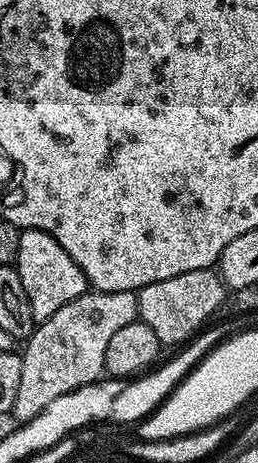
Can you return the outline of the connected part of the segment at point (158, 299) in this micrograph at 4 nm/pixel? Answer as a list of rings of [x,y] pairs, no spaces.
[[[211,268],[184,272],[169,280],[156,280],[156,284],[148,284],[137,291],[137,296],[138,318],[141,322],[148,324],[148,328],[156,332],[156,340],[163,347],[178,348],[195,337],[211,321],[209,318],[218,309],[223,309],[228,297],[228,287],[217,269]]]

